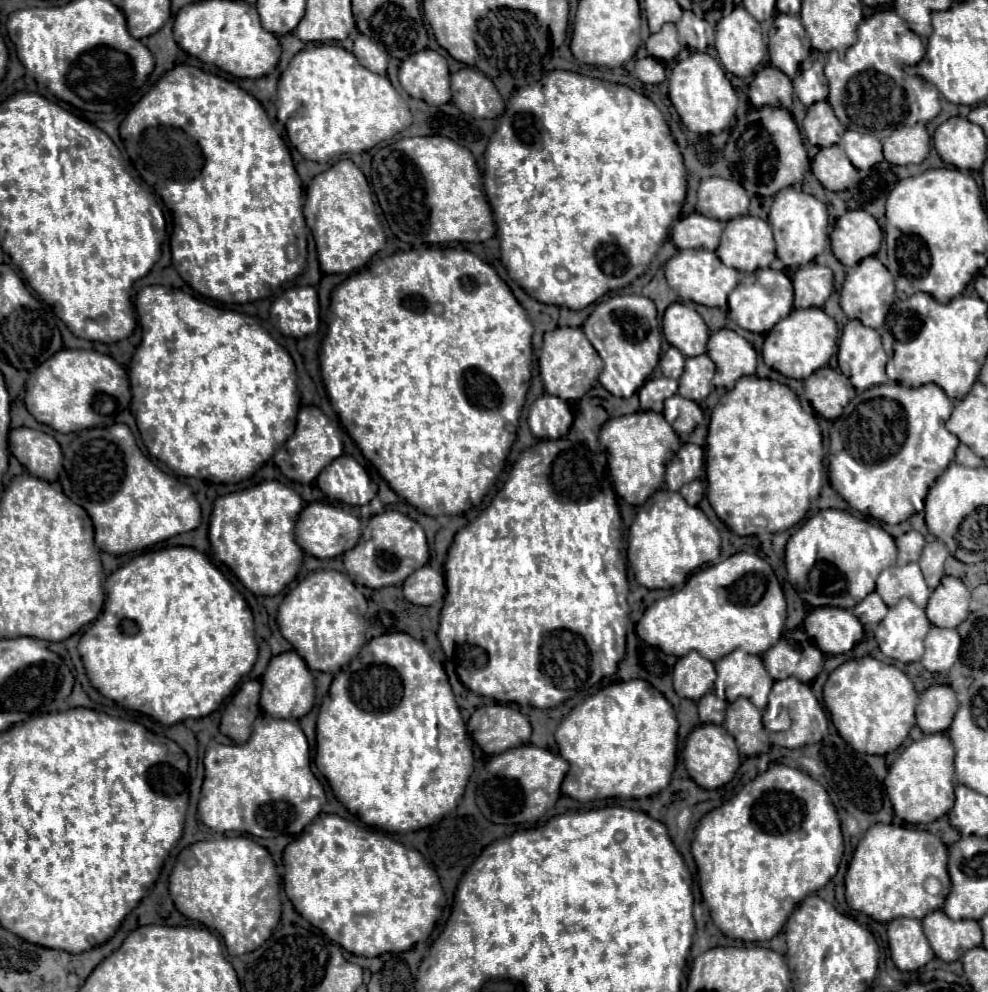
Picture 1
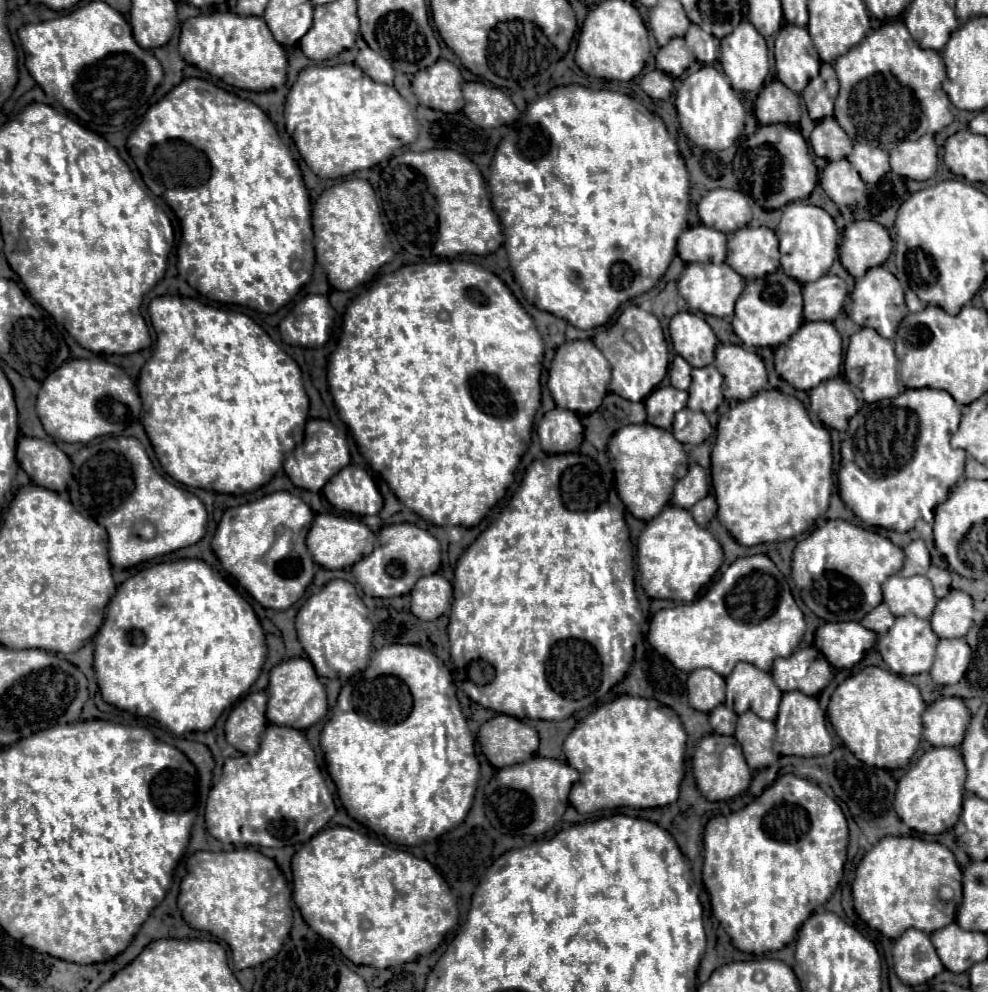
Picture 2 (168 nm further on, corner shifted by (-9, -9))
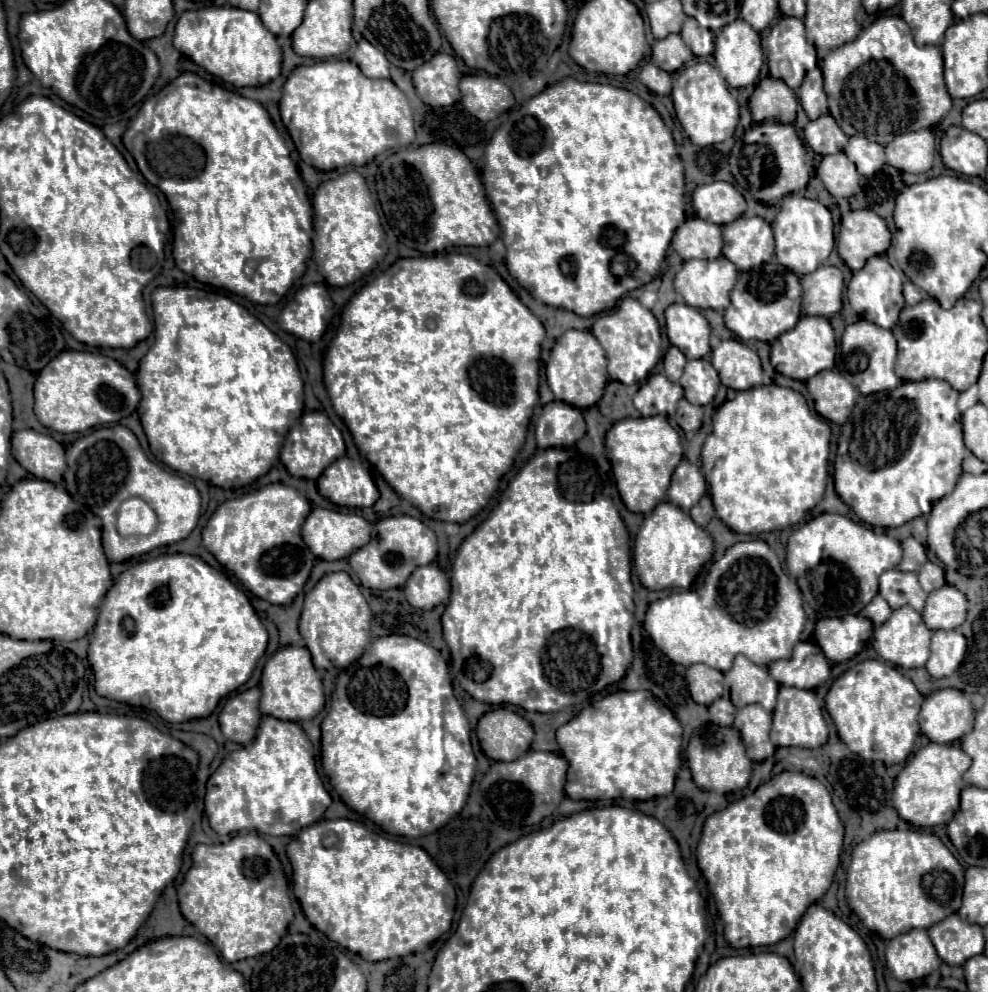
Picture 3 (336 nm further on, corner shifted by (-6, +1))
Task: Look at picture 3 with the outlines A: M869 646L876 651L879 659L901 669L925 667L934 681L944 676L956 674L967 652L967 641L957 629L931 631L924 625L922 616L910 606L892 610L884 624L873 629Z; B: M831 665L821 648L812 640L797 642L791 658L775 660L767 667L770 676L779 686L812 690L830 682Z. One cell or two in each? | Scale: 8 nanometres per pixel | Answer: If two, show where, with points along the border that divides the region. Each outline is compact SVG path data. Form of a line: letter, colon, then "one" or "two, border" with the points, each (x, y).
A: two, border (933, 631), (929, 649), (925, 666)
B: one

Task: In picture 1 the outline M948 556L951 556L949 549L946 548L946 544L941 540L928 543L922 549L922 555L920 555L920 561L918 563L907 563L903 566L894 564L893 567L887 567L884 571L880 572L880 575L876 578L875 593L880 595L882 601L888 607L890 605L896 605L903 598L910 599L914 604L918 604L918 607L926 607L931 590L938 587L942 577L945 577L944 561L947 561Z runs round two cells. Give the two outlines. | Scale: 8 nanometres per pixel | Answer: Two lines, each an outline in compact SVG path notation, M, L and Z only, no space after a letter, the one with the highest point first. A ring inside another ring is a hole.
M941 540L932 541L932 543L928 543L922 549L918 565L921 567L929 589L933 590L935 587L938 587L942 577L945 577L944 561L947 561L948 556L951 556L949 549L946 548L946 544Z
M907 563L903 566L894 564L880 572L876 578L875 593L888 607L903 598L910 599L918 607L926 607L931 589L926 585L918 563Z

